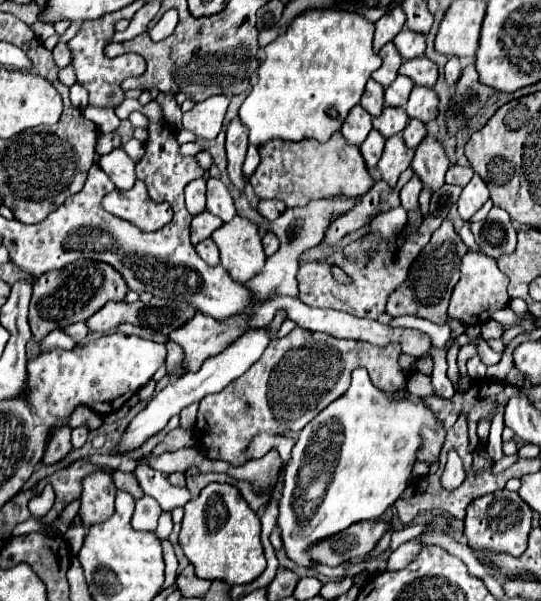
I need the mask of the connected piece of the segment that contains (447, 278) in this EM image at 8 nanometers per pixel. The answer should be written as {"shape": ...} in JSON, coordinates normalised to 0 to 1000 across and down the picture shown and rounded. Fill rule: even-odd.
{"shape":[[[823,364],[815,371],[815,378],[800,388],[800,394],[789,404],[789,411],[782,411],[774,428],[763,434],[763,441],[756,448],[756,468],[745,468],[719,491],[719,498],[715,498],[715,521],[723,527],[767,524],[767,527],[793,531],[793,534],[800,534],[808,541],[819,541],[826,534],[826,507],[830,507],[834,484],[837,484],[841,471],[848,468],[852,428],[863,418],[867,414],[852,404],[848,391],[837,381],[837,371],[830,364]]]}

